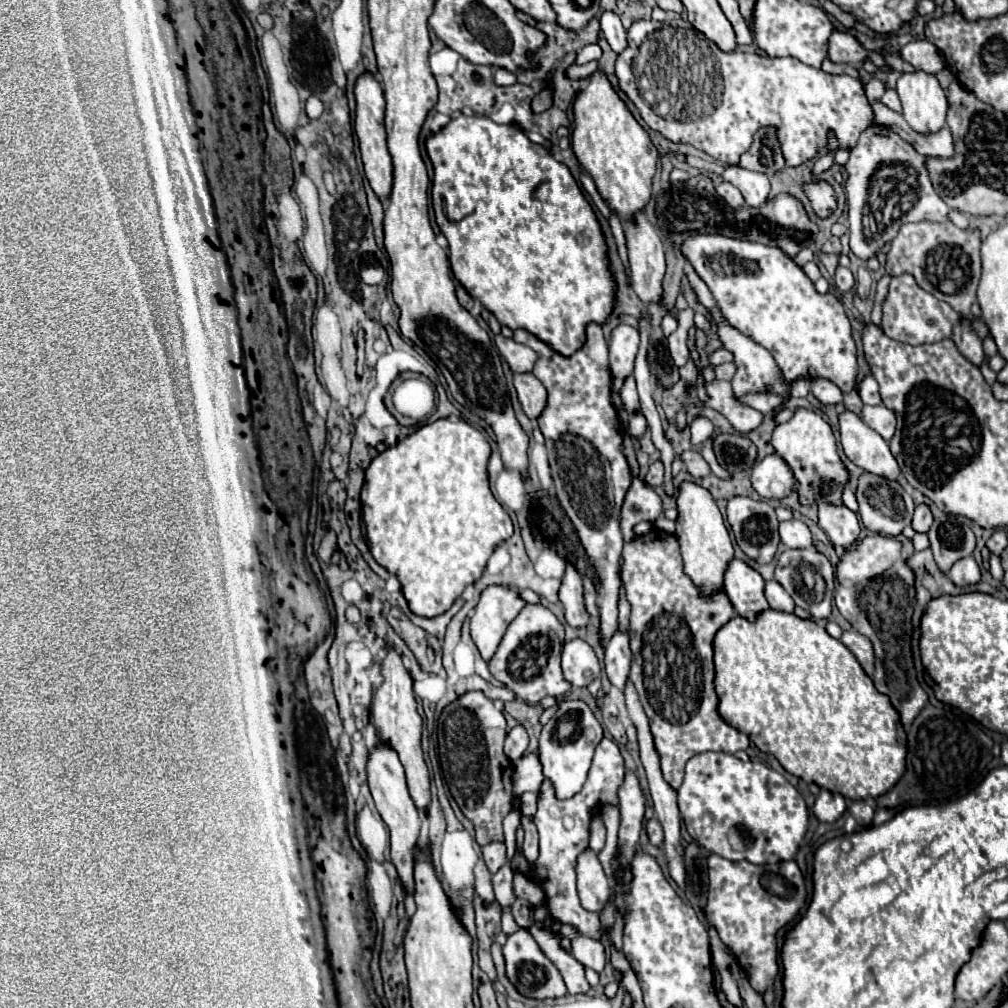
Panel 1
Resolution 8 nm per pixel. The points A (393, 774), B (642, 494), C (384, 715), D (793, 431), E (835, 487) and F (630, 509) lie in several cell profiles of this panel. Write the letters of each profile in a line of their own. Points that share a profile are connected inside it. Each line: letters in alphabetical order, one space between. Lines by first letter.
A
B F
C
D E

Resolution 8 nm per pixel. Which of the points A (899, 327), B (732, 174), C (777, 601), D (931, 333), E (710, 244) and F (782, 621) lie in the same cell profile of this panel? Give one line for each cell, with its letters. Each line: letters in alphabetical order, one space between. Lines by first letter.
A D
B
C
E
F

